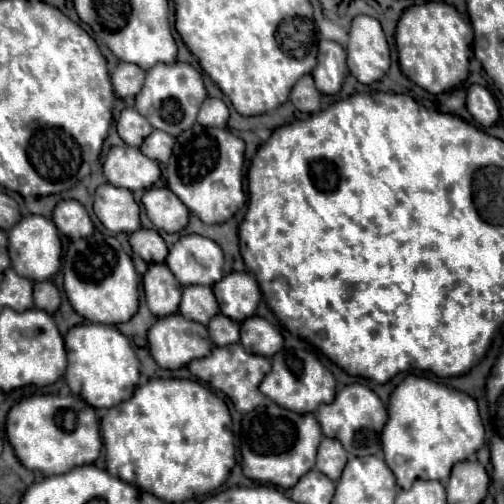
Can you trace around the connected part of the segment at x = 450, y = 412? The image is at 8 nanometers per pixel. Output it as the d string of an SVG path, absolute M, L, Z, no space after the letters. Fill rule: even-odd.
M409 374L391 394L389 420L381 434L383 454L387 466L393 470L401 488L407 490L415 478L445 482L453 464L473 456L485 442L483 422L477 402L455 388ZM395 458L403 458L403 466Z

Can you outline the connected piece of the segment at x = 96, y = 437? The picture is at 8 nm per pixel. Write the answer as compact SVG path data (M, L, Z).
M35 394L15 404L7 416L7 438L19 462L45 476L63 474L71 466L93 464L103 446L95 410L75 396L63 398L57 394Z

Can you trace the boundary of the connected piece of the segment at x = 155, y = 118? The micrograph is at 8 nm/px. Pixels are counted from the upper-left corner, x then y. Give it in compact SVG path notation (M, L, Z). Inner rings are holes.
M175 62L171 66L159 64L147 72L143 90L135 98L135 108L143 118L151 122L153 128L163 130L171 136L179 136L183 130L189 130L195 124L197 112L201 102L207 98L201 74L191 66L183 62Z

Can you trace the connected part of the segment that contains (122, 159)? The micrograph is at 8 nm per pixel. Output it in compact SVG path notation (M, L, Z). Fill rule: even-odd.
M127 144L109 150L103 164L103 174L109 184L131 192L147 190L161 178L159 164L147 158L139 148Z

